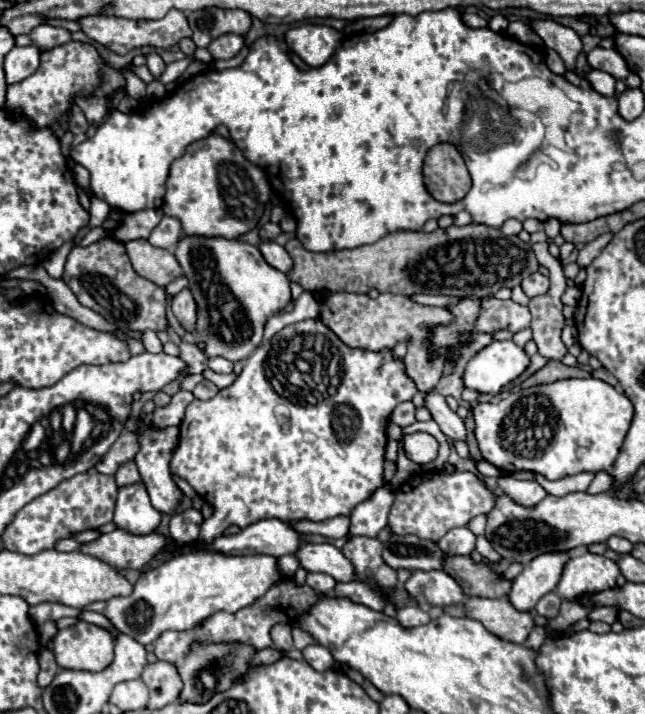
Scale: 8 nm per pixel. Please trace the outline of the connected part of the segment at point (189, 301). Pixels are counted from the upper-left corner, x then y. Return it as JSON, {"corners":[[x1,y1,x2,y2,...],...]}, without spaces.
{"corners":[[189,288,181,290,177,296,171,298,171,308,173,308,173,314,179,320,179,324,187,332,195,332,195,324,197,324,197,304,195,304,193,294,191,294]]}

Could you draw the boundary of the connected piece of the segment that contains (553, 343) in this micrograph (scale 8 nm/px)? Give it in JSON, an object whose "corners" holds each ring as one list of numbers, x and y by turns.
{"corners":[[547,242,533,244,531,248,533,248,533,252,535,252,539,264,549,270,549,280,551,280,549,292,543,294,543,296,535,296,535,298,531,298,531,302,529,302,529,310,531,310,531,316,533,316,533,322,531,322,533,340,537,342,537,348,539,348,539,354,541,354,541,356,551,358,551,360,561,360,561,358,567,354,567,348,565,348,563,342,561,342,561,328,563,328,563,324,565,324,565,318,563,318,563,314,561,314,561,310,563,310,561,294,563,294,565,288,567,288,567,284,565,284,567,278,565,278,565,274,563,274,563,268,561,268,561,264,559,264,559,258,555,258,555,256,549,254,549,244,547,244]]}

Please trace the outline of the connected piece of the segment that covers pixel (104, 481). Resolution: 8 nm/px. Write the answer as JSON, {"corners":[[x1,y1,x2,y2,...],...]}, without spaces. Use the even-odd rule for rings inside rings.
{"corners":[[101,472,77,474,21,508,1,536,3,548,19,554,39,554,43,550,51,550,63,538,73,538,79,532,97,530,99,526,113,522,115,500,117,484,113,476,105,476]]}

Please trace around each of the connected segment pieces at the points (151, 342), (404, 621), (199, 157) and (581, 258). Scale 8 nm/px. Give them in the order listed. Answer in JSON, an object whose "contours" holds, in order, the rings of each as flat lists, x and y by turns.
{"contours":[[[153,330,143,332,143,346,147,348,147,352,155,352,155,354,163,350,163,344,161,344,161,340,157,338,157,334]],[[405,606,405,608,399,608,397,610,397,622,405,628,415,628,415,626,423,626,427,624,431,618,427,614,427,610,419,608,419,606]],[[209,134,189,144,185,154,171,164,163,212,179,218,185,234,239,238,257,226,269,194,271,186,265,170,249,162,233,140]],[[601,234,597,240,593,240,593,242,589,242,589,244,585,244,581,250,579,250,579,256,577,256,577,264,579,266,583,266,583,268,587,268,589,264,591,264,591,260,611,242,611,238,613,238,613,234]]]}

